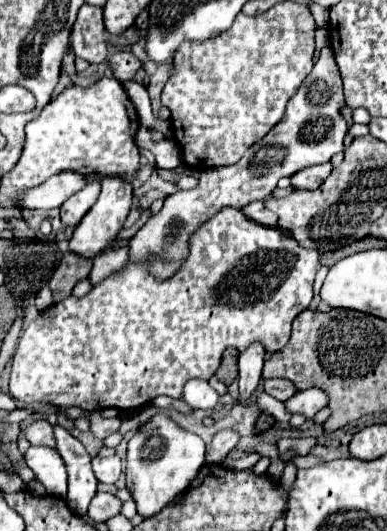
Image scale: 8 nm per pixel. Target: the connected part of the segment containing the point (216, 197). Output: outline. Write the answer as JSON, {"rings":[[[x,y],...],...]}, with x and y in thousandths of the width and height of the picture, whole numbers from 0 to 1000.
{"rings":[[[835,89],[809,134],[747,186],[731,224],[607,311],[530,318],[504,356],[437,367],[421,382],[421,394],[395,405],[333,454],[328,495],[375,492],[375,484],[390,480],[401,492],[411,492],[411,499],[385,492],[385,514],[406,529],[432,529],[468,507],[478,484],[488,480],[488,446],[514,431],[514,424],[540,416],[576,390],[623,394],[649,379],[690,375],[726,333],[752,333],[788,315],[845,307],[855,296],[860,315],[873,315],[889,299],[889,288],[876,284],[886,284],[886,262],[897,254],[897,228],[881,213],[886,202],[891,183],[876,130],[855,89]]]}

